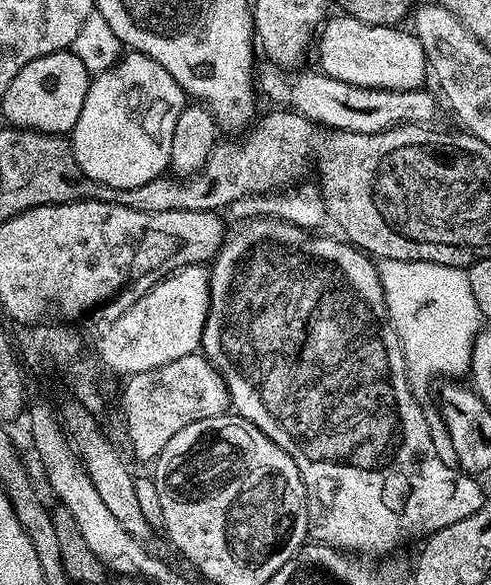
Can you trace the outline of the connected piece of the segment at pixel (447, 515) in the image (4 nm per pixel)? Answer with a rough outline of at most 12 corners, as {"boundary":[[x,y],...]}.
{"boundary":[[243,218],[200,351],[306,530],[390,551],[472,510],[378,263]]}

